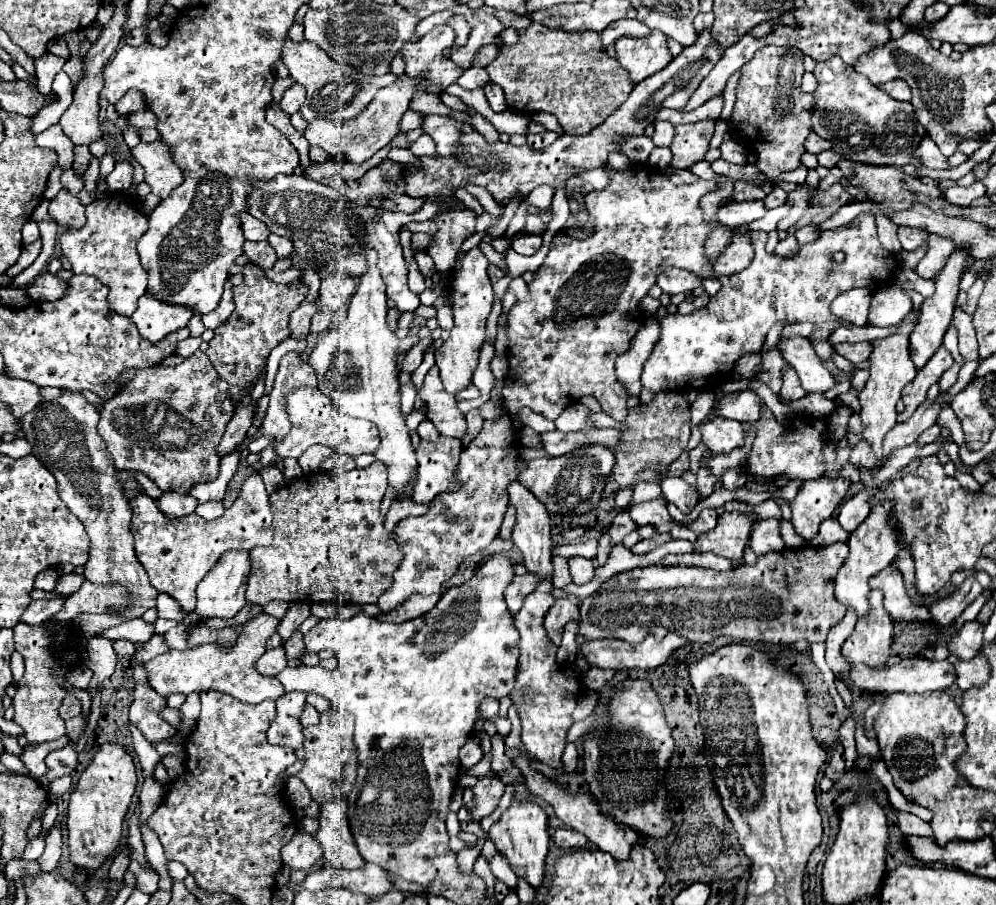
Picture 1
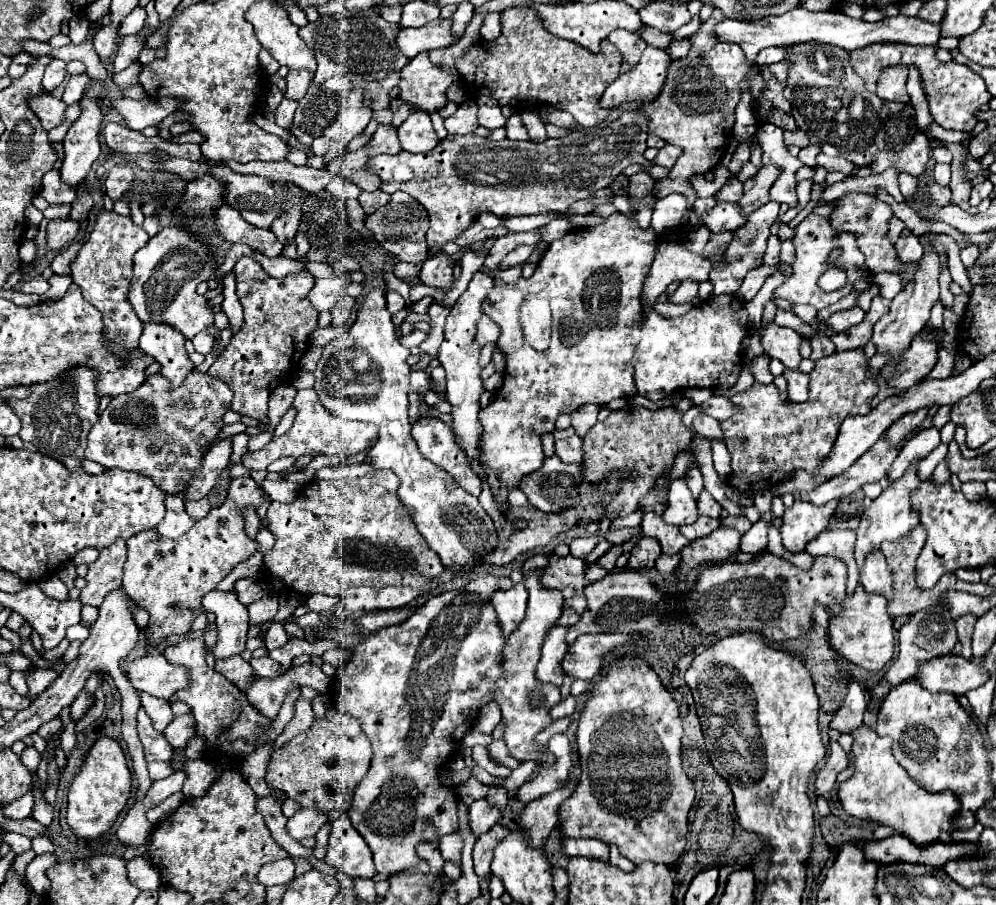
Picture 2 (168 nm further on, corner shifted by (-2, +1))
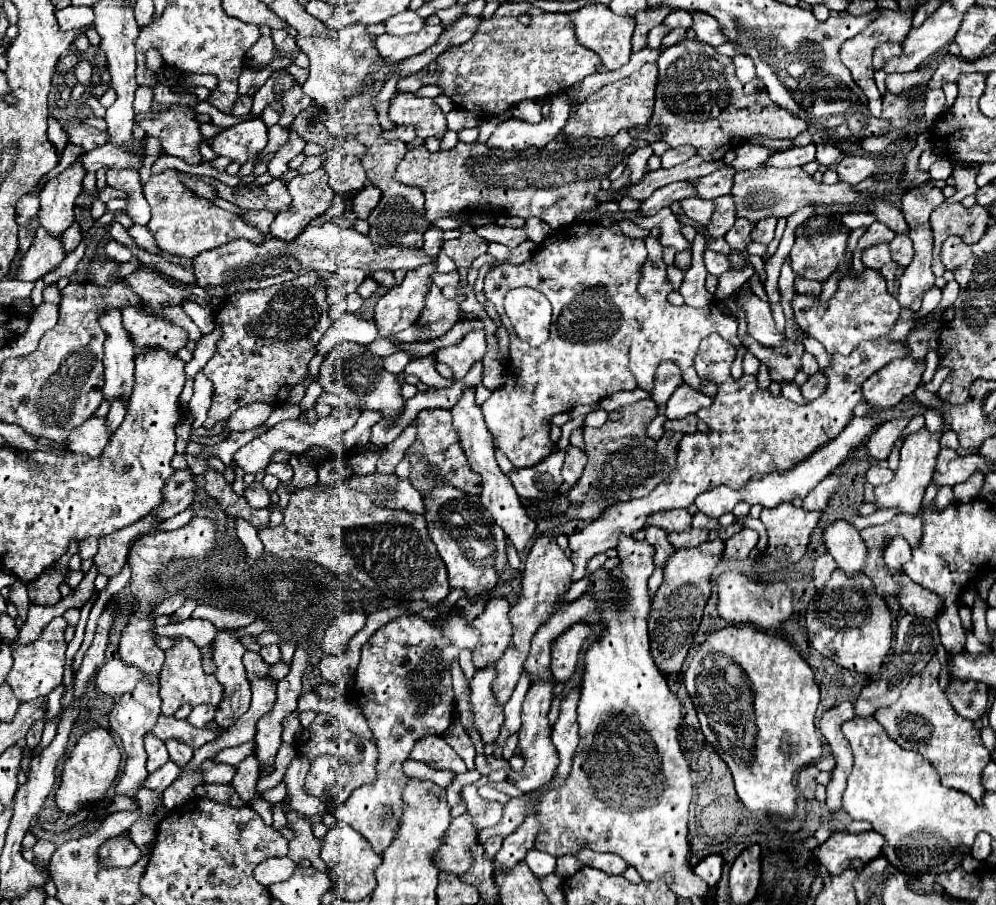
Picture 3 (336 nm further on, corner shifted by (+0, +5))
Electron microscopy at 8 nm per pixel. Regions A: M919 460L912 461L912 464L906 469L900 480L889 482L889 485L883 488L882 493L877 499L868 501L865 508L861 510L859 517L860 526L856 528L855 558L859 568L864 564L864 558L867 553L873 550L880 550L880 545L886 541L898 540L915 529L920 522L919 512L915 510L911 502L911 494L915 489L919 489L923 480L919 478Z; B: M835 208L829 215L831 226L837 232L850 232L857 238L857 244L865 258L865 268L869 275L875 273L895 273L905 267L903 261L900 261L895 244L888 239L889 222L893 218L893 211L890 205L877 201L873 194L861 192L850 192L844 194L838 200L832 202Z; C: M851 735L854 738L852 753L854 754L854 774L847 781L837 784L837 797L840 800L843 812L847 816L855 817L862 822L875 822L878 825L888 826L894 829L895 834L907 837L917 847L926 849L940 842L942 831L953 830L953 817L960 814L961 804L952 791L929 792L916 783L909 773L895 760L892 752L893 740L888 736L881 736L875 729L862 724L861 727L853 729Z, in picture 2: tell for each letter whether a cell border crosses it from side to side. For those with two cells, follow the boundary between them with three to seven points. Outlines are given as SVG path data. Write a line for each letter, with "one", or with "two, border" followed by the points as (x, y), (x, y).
A: one
B: one
C: one

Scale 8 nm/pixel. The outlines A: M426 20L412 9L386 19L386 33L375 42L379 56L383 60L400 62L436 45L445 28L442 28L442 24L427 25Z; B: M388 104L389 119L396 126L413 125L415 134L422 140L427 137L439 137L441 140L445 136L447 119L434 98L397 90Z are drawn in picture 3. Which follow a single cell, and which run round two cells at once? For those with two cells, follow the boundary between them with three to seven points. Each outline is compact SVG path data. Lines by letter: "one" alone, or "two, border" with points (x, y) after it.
A: two, border (426, 25), (424, 24), (417, 31), (404, 35), (386, 33)
B: one

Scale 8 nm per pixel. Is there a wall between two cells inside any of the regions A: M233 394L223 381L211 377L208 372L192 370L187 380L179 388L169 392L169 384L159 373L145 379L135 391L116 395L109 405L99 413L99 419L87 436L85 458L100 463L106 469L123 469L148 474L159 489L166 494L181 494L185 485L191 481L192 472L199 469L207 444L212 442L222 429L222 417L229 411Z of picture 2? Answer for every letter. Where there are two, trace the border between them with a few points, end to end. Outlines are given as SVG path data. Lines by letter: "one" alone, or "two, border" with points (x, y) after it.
A: one

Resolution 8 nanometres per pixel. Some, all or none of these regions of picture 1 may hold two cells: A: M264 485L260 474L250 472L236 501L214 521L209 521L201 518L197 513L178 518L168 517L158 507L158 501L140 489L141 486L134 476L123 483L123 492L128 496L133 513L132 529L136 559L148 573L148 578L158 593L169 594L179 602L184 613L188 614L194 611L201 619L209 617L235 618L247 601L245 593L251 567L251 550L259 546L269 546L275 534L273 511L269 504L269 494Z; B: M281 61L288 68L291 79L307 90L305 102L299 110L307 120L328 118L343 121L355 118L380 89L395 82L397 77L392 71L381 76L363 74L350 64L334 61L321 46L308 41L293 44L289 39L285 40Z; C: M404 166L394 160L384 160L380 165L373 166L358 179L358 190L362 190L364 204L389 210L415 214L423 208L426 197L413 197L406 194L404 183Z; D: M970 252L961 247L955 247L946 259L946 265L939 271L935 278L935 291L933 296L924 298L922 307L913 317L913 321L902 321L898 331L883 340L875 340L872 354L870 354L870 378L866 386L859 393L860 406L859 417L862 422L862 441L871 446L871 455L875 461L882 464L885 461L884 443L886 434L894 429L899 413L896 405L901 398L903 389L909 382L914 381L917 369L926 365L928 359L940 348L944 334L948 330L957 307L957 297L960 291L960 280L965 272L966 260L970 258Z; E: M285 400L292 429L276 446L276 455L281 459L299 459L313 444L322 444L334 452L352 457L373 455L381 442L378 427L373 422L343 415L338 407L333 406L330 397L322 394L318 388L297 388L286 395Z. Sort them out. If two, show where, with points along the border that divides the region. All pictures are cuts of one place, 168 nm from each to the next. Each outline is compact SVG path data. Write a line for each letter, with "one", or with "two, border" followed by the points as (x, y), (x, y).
A: two, border (250, 550), (243, 548), (228, 549), (219, 556), (195, 587), (196, 601), (193, 610)
B: one
C: one
D: two, border (916, 315), (916, 322), (908, 337), (908, 353), (909, 358), (917, 368)
E: one

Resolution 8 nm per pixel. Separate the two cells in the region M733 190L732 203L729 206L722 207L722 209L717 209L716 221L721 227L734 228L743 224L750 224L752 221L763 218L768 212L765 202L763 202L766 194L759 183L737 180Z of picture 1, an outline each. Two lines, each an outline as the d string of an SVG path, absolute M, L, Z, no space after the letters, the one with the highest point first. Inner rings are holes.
M737 180L735 181L733 193L731 198L733 201L752 201L763 200L766 194L759 183L753 183L750 181Z
M763 200L732 201L729 206L717 209L716 221L721 227L734 228L763 218L768 209Z

